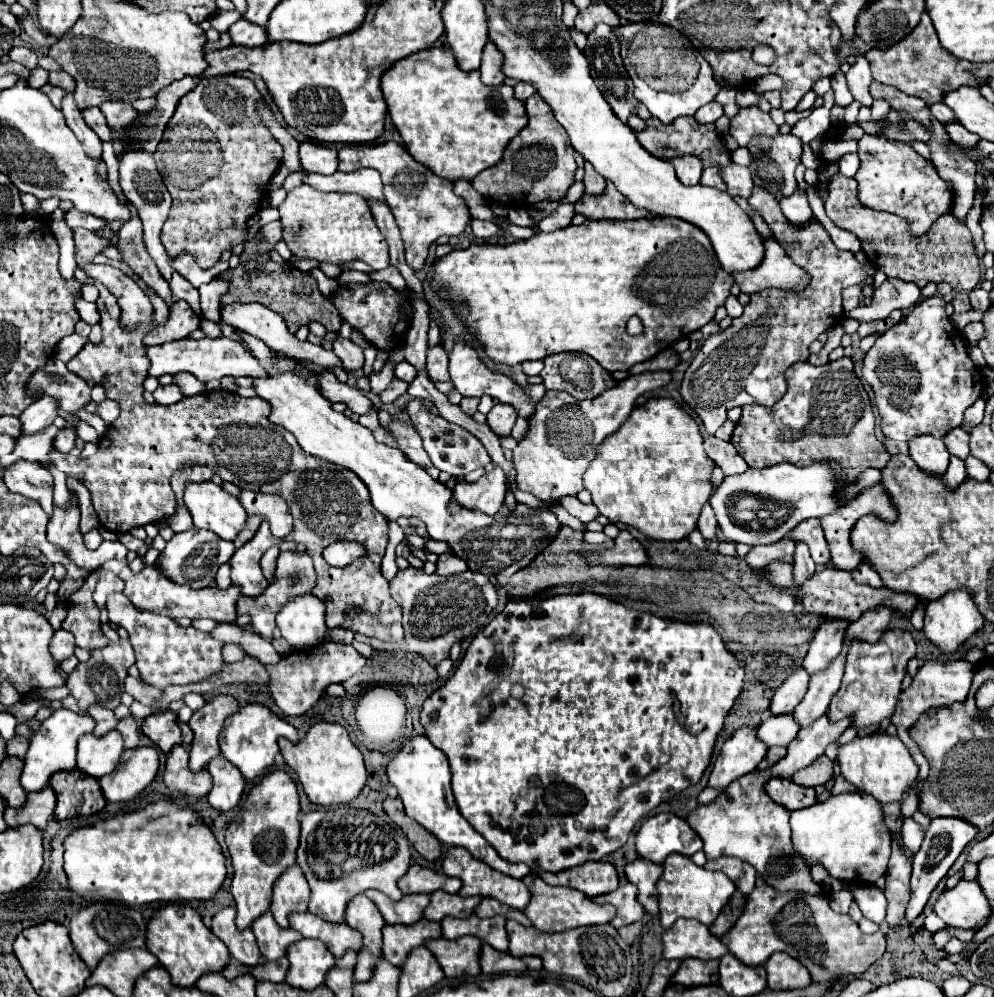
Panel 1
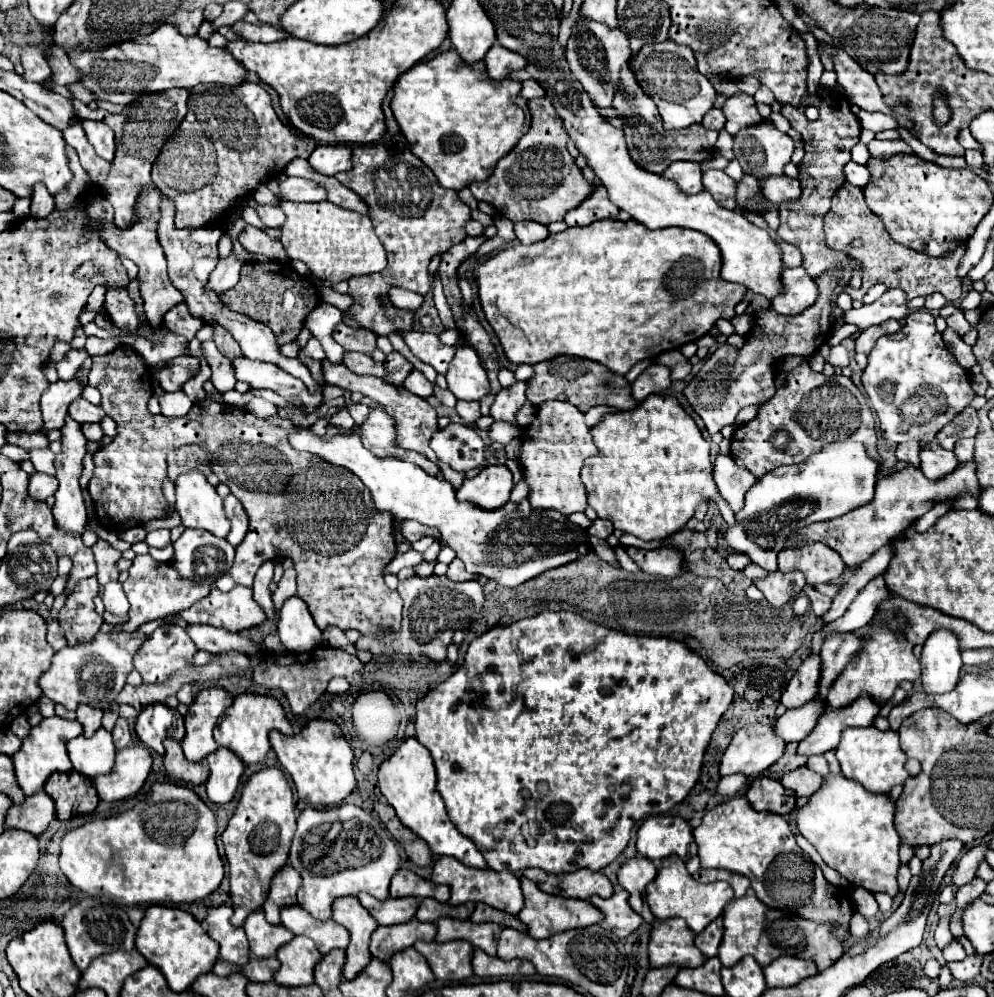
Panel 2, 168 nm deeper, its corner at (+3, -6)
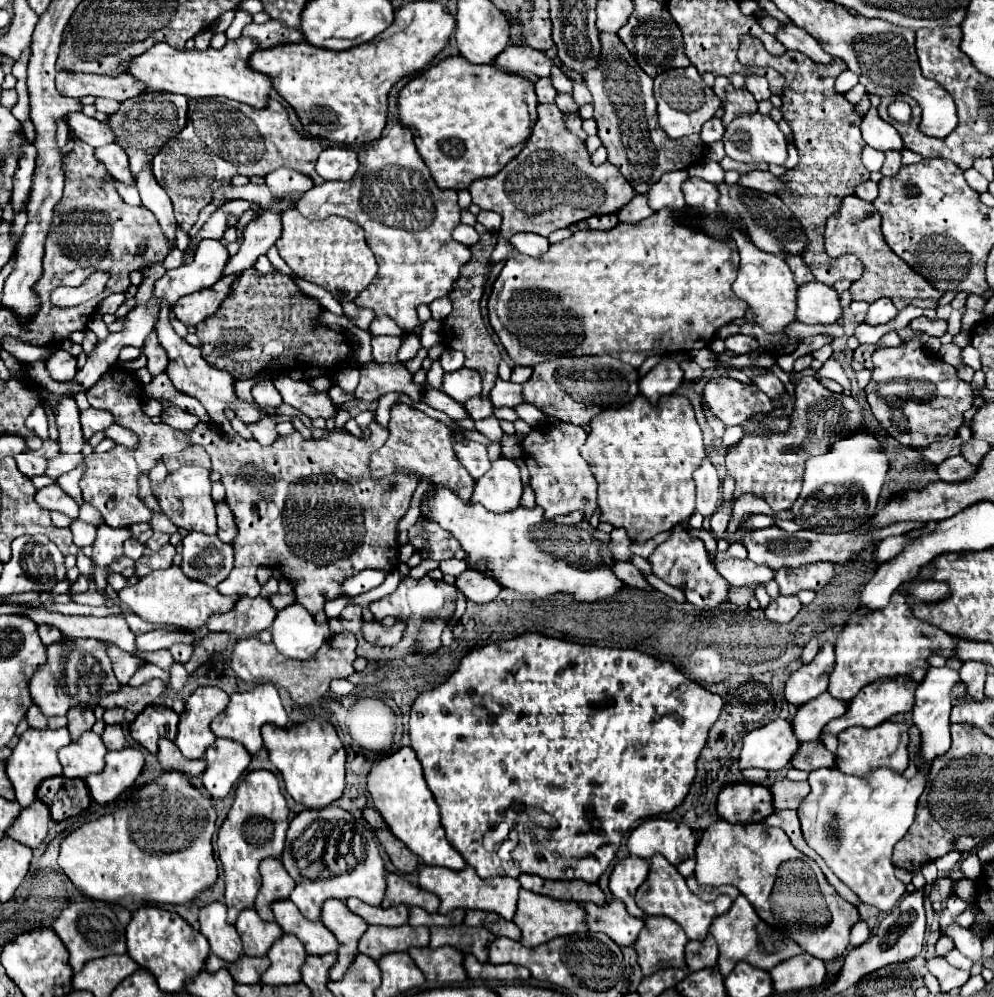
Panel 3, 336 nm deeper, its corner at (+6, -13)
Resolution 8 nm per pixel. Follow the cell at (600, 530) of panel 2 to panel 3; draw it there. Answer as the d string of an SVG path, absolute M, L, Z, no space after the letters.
M613 529L609 549L613 551L615 559L619 559L619 561L631 561L631 557L633 557L633 553L631 553L631 549L629 549L631 543L633 543L633 541L631 541L631 537L627 537L625 529Z

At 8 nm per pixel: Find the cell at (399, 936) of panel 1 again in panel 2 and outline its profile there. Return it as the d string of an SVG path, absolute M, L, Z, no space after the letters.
M416 918L396 926L378 926L378 930L372 934L370 952L374 958L390 962L392 954L414 946L414 942L418 940L432 942L434 936L436 936L436 924L418 922Z

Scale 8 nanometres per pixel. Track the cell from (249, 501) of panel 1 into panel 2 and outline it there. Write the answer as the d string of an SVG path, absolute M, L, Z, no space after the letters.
M228 494L224 498L224 510L226 510L226 516L232 522L232 528L230 528L228 536L226 536L226 540L230 540L232 546L238 546L244 540L246 532L248 532L248 524L250 524L248 522L248 514L242 508L240 500L236 496L232 496L232 494Z

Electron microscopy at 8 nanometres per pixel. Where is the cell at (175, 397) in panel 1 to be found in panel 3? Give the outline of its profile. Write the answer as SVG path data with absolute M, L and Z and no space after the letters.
M173 405L161 413L161 421L175 429L181 429L181 431L191 431L199 423L199 419L195 415L187 413L179 407L173 407Z

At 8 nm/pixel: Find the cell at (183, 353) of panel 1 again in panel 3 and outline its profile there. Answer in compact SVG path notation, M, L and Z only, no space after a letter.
M287 375L275 377L273 383L285 403L289 403L291 407L309 415L311 419L317 419L317 417L331 419L337 415L337 405L331 401L327 391L317 391L309 383L295 381Z

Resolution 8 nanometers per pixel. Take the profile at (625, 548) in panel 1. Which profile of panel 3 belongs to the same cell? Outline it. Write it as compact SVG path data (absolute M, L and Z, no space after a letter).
M683 525L675 527L675 537L669 537L665 543L657 545L657 549L651 553L649 561L653 565L653 573L659 579L663 579L665 583L675 585L675 587L681 587L683 583L687 585L685 595L687 595L689 603L693 603L701 609L715 609L721 603L729 601L731 585L715 569L715 563L713 563L711 555L707 553L703 541L697 539L695 535L691 535Z

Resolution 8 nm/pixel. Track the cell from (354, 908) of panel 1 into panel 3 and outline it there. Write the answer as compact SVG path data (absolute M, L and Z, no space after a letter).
M329 899L321 907L321 923L337 937L339 949L337 949L337 961L333 969L329 971L329 979L337 981L345 975L347 967L357 955L357 943L361 935L367 931L367 923L351 913L347 905L339 899Z

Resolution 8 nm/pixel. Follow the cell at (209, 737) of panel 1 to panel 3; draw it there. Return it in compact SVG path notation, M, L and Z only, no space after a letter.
M199 687L185 701L185 711L179 717L175 743L187 759L201 759L209 745L213 745L215 735L211 731L211 721L229 703L229 695L217 687Z

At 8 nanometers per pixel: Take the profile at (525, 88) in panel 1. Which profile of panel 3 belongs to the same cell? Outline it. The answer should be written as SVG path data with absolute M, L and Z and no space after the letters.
M539 79L535 83L535 93L537 93L537 99L539 103L555 103L555 97L557 97L557 91L551 83L551 79Z

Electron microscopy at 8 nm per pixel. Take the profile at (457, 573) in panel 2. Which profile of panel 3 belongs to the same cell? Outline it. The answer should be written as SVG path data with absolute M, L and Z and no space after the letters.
M467 569L457 577L457 587L463 591L463 595L469 601L475 601L475 603L489 603L501 591L501 585L497 585L497 581L473 569Z

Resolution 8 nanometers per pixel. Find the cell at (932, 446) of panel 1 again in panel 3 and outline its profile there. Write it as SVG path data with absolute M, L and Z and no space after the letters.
M961 455L949 457L937 465L937 475L947 483L967 481L975 471L977 471L977 467L969 465L969 461L965 461L965 457L961 457Z

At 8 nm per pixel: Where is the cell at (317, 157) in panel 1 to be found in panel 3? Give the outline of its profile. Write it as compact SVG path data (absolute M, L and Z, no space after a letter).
M329 147L321 151L317 161L317 173L325 181L351 181L359 169L357 151L345 147Z

